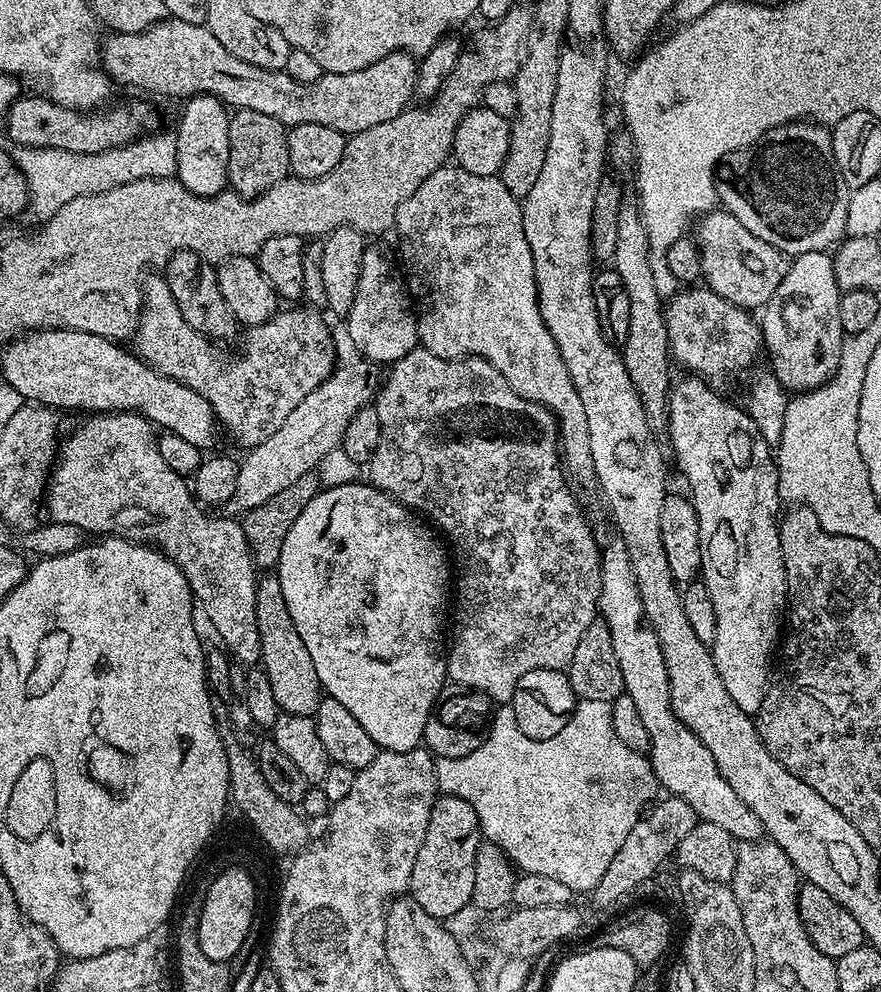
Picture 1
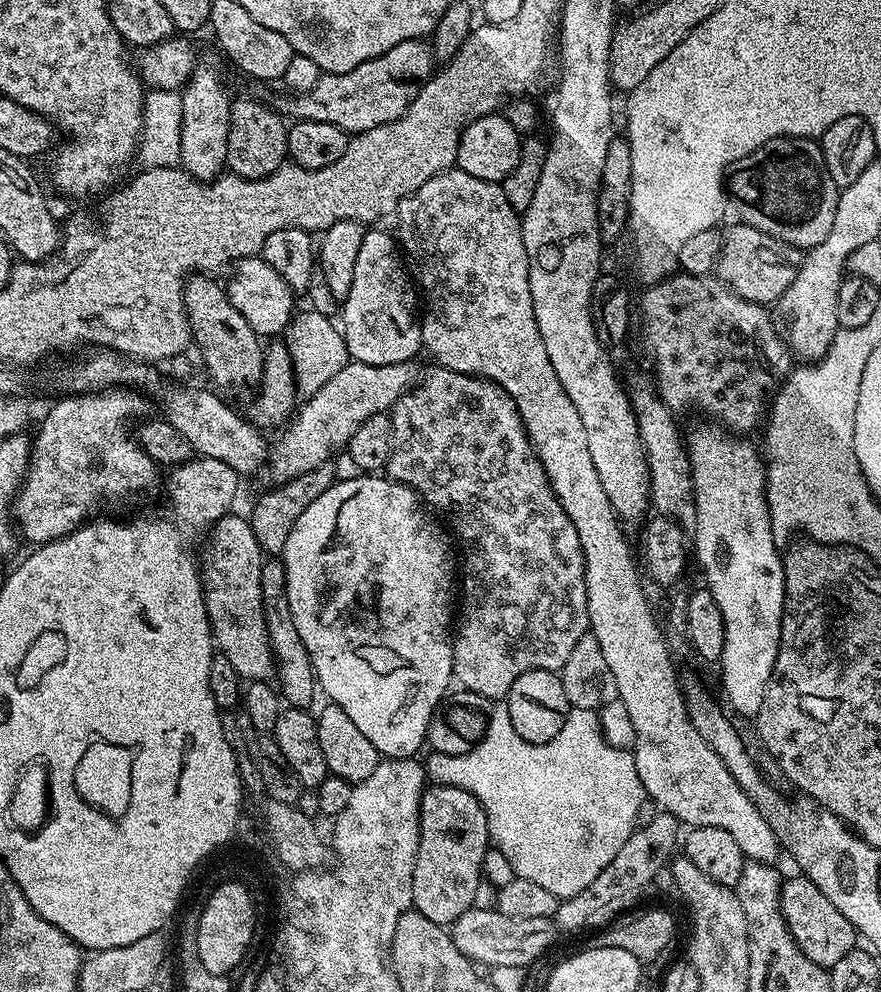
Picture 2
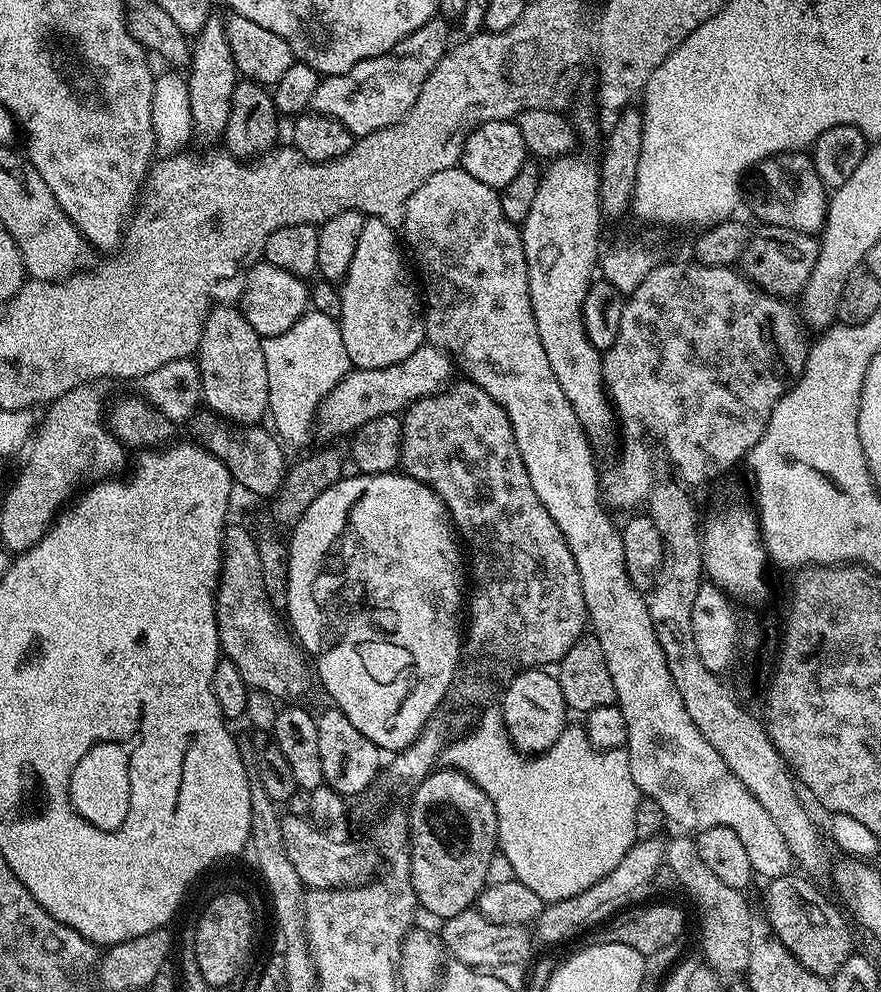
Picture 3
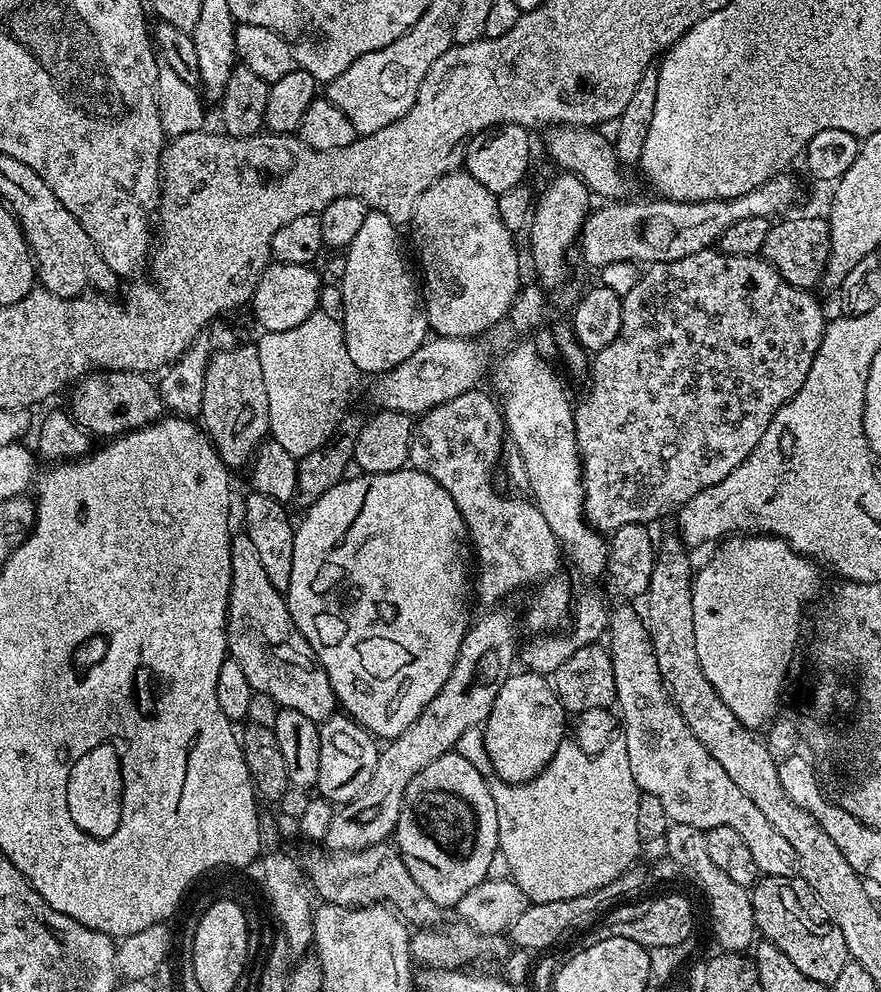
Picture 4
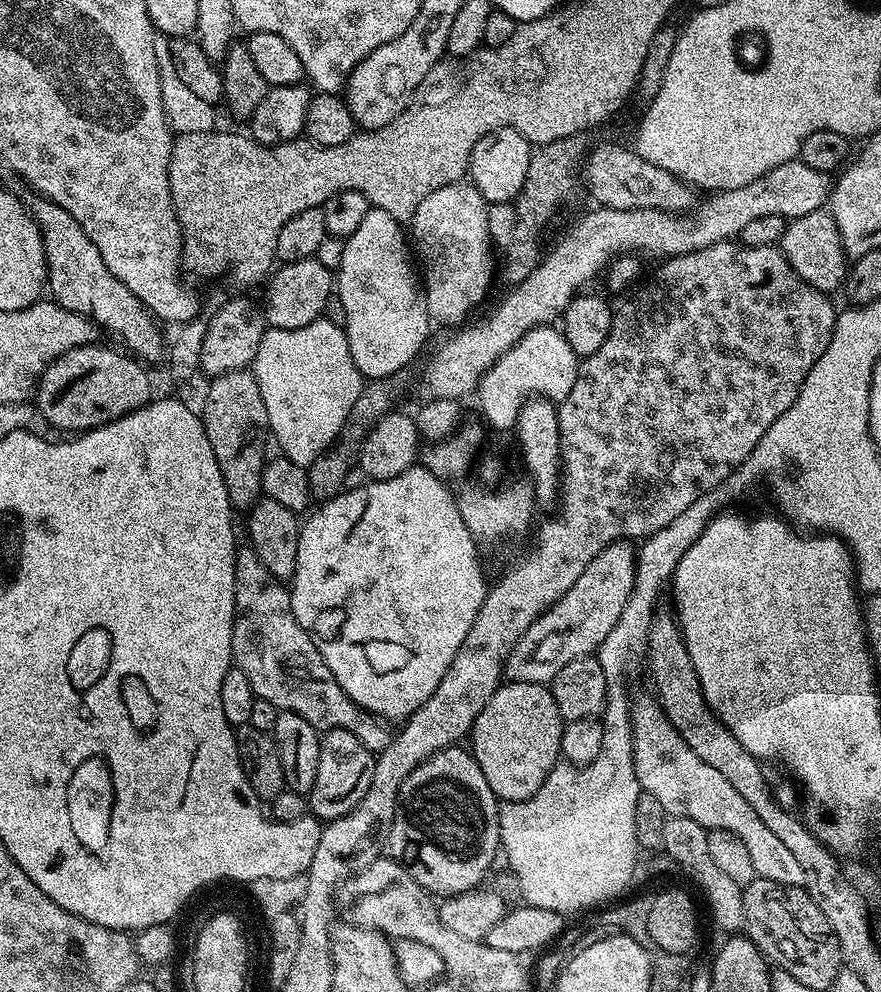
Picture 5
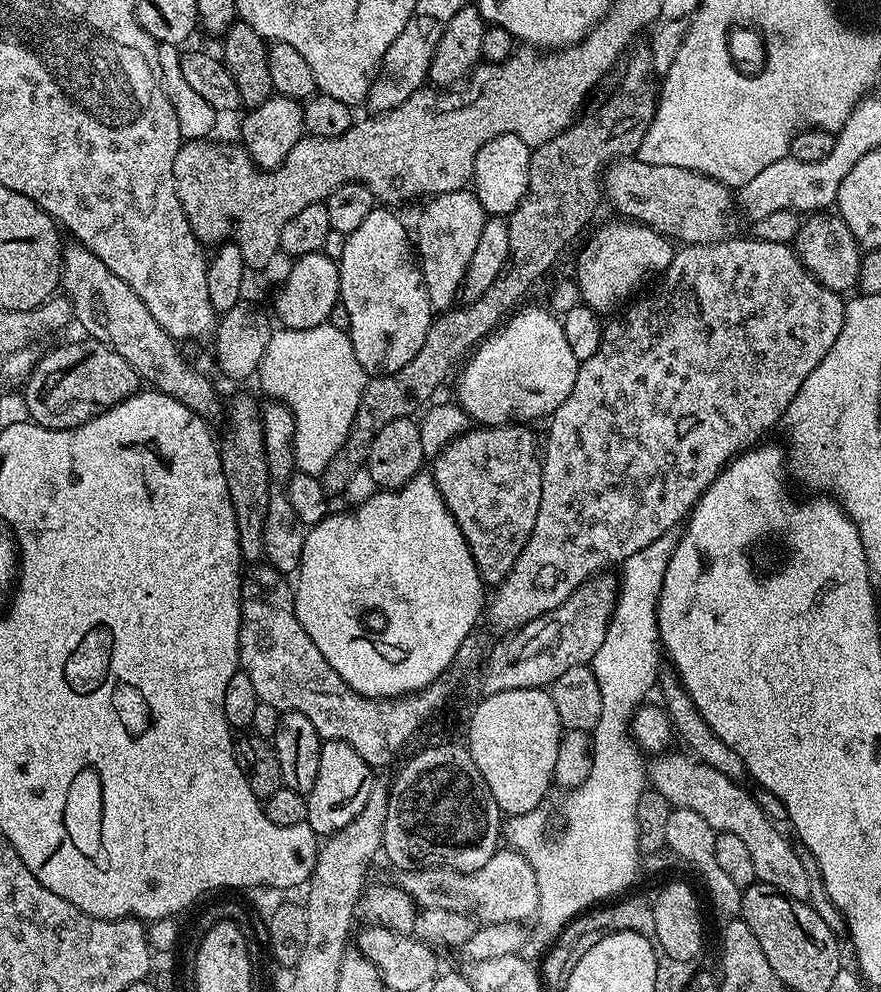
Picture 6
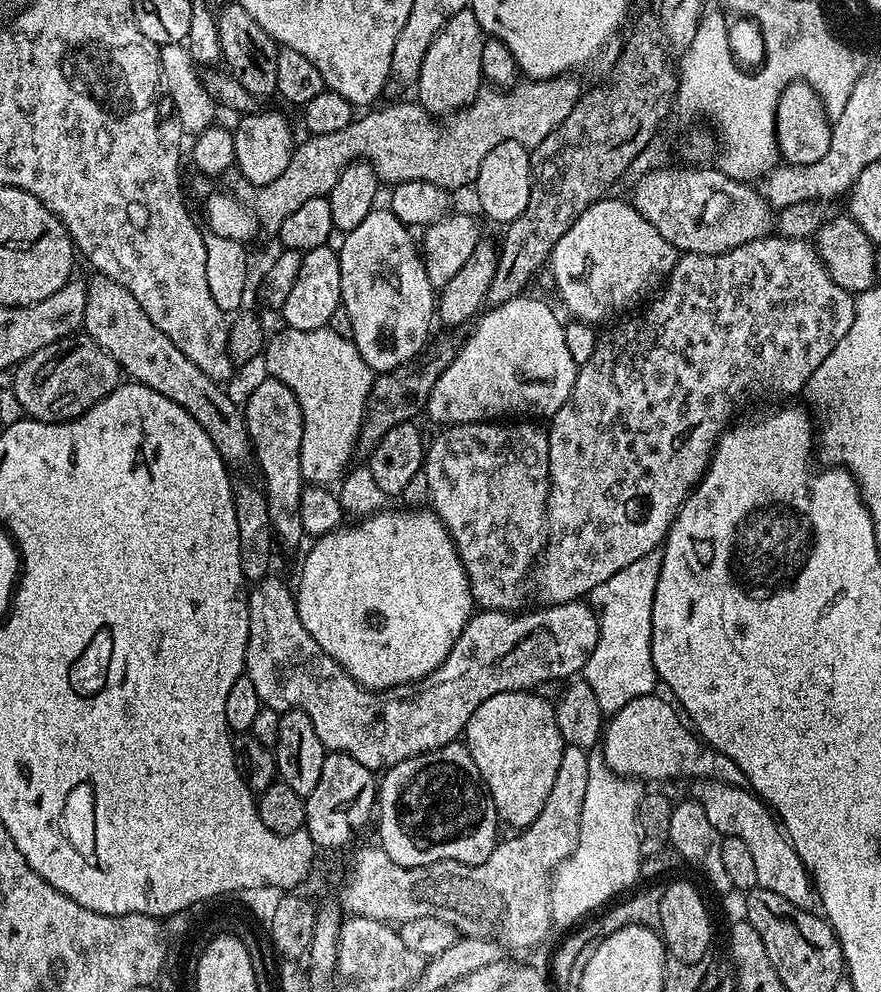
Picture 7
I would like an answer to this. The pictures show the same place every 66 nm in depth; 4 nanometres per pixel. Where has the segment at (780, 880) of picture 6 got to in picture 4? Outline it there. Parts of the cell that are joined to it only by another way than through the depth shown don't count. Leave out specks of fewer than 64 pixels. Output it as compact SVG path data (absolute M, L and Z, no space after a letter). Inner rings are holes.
M631 603L621 604L624 604L621 608L613 607L609 611L606 647L614 666L615 707L620 708L618 720L622 725L626 754L630 754L630 774L634 774L634 782L641 792L654 794L654 798L662 801L671 823L701 830L730 826L745 840L757 873L792 876L798 865L790 842L766 822L758 806L734 786L726 770L722 770L698 738L690 734L690 728L668 696L662 674L658 674L658 658L654 658L654 646L643 615L628 605Z

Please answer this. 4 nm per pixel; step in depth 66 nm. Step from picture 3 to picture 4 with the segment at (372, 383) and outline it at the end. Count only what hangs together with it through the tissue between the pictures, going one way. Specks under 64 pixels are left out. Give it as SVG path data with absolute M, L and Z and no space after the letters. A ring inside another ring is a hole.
M540 286L535 287L521 287L506 319L499 324L495 324L493 328L488 329L482 336L450 338L449 336L433 335L431 338L425 339L424 344L418 346L418 350L414 350L414 354L410 354L410 358L406 358L406 362L398 362L398 366L394 366L389 372L379 373L373 379L376 381L368 388L368 396L372 399L373 404L371 407L382 412L404 412L408 416L416 418L442 402L450 402L450 398L458 398L458 394L466 394L473 391L479 385L476 383L483 376L485 379L486 373L493 367L497 357L507 352L517 338L523 337L520 336L523 332L528 332L531 328L536 328L543 322L544 315L548 312L548 300L544 297L546 295L545 289Z

